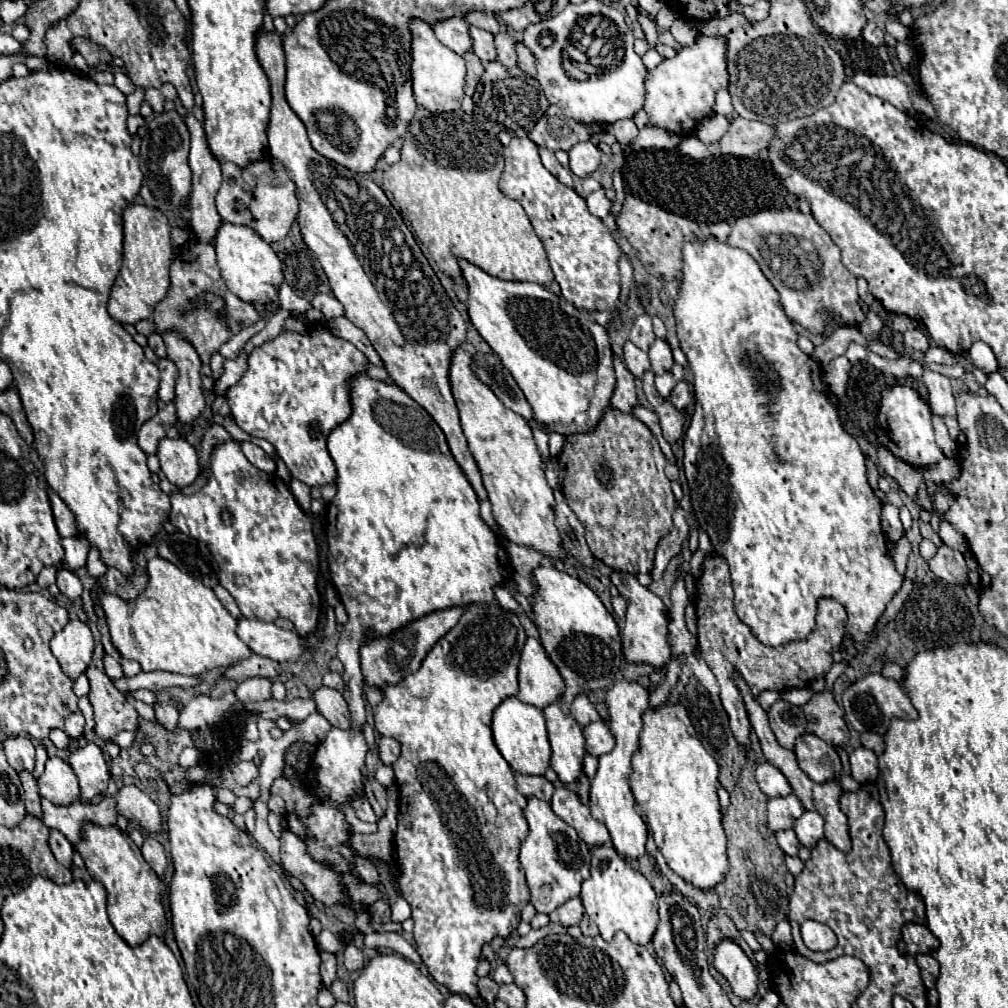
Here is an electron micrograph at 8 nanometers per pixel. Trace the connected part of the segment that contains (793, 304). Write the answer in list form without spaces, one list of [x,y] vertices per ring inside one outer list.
[[[787,208],[761,210],[749,216],[741,216],[735,220],[727,244],[749,252],[757,260],[767,280],[779,292],[785,314],[793,322],[799,322],[803,328],[811,330],[811,334],[823,336],[825,328],[833,322],[853,328],[865,322],[865,314],[859,306],[857,280],[843,266],[841,250],[817,224],[813,214],[803,214],[801,210]]]

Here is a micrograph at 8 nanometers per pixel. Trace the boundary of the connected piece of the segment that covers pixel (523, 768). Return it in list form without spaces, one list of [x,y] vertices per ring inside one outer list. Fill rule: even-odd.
[[[515,696],[503,700],[493,714],[493,736],[495,736],[495,744],[501,752],[501,756],[509,762],[509,766],[515,772],[543,776],[545,770],[549,768],[551,746],[547,740],[543,710],[539,710],[531,704],[523,704]]]

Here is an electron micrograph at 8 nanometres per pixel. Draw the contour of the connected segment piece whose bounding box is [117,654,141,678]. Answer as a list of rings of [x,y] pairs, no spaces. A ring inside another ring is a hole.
[[[121,654],[117,656],[117,662],[121,664],[123,674],[125,674],[127,678],[131,678],[131,676],[135,676],[135,674],[139,674],[139,672],[141,672],[141,666],[139,666],[135,660],[127,660],[127,658],[123,658]]]

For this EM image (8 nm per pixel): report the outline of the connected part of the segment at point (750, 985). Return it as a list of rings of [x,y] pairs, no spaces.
[[[723,940],[717,946],[715,970],[725,976],[731,992],[741,1000],[751,1000],[757,994],[757,972],[745,952],[731,940]]]

